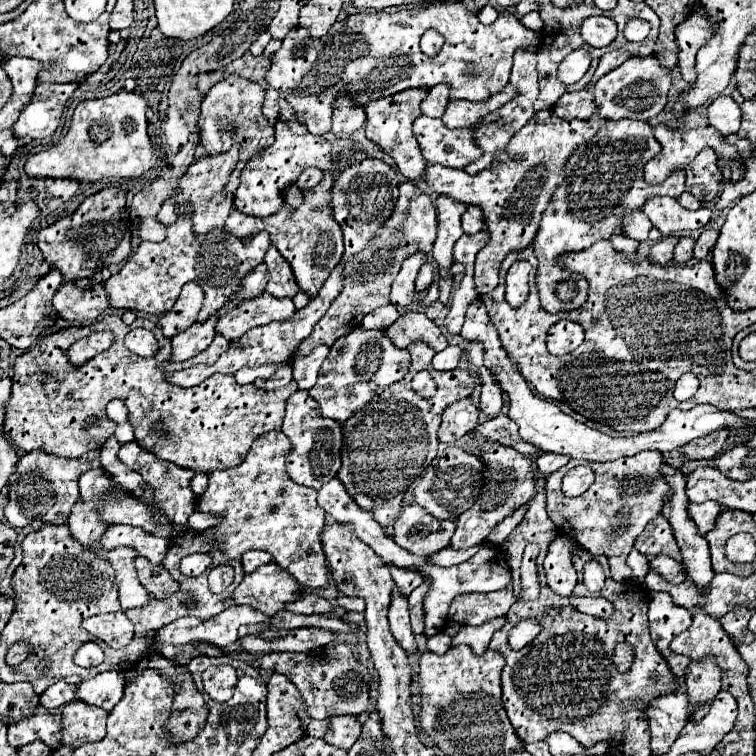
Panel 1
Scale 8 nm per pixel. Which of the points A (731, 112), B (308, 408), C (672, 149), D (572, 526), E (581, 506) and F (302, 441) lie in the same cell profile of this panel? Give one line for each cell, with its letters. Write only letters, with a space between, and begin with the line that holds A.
A
B F
C
D E

